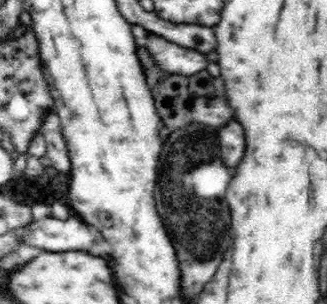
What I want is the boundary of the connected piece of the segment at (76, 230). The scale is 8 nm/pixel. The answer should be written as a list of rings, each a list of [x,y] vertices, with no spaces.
[[[71,217],[67,221],[59,219],[41,219],[23,229],[21,241],[31,247],[39,247],[43,251],[59,253],[73,249],[89,249],[95,243],[95,235],[81,219]]]

